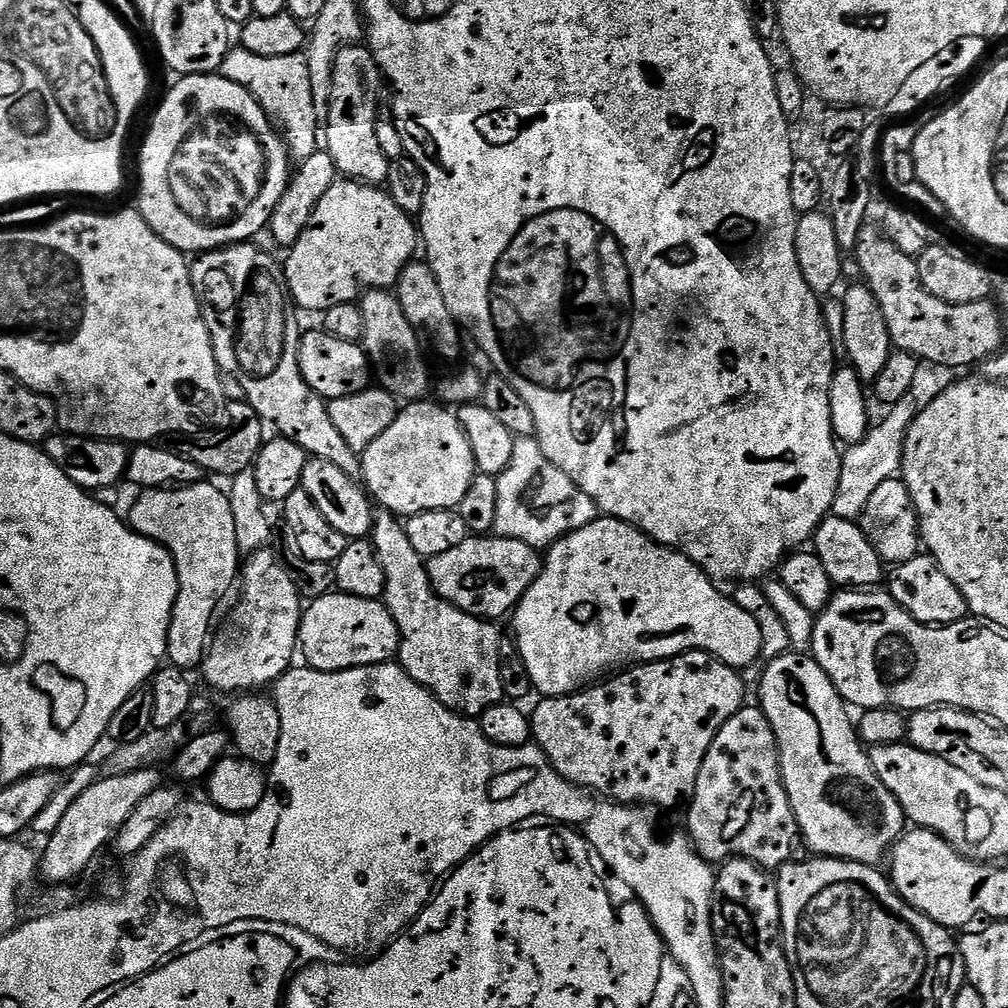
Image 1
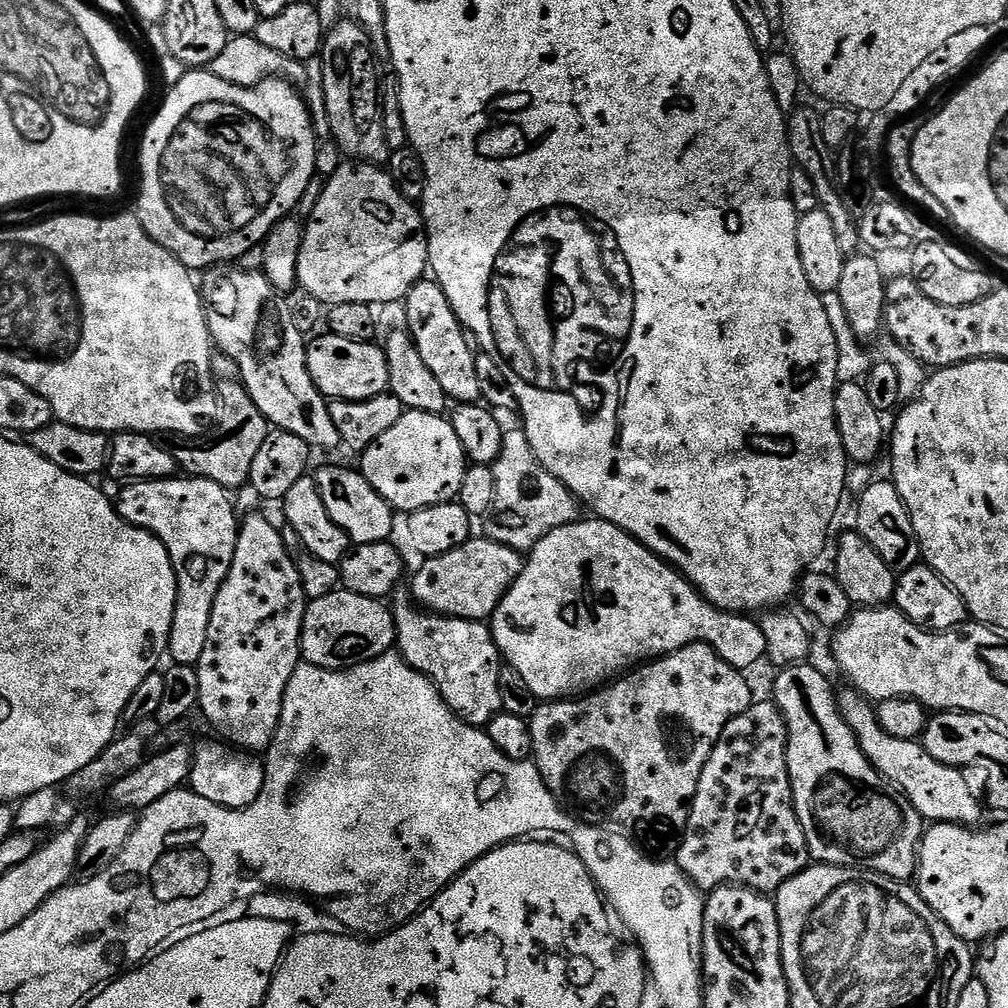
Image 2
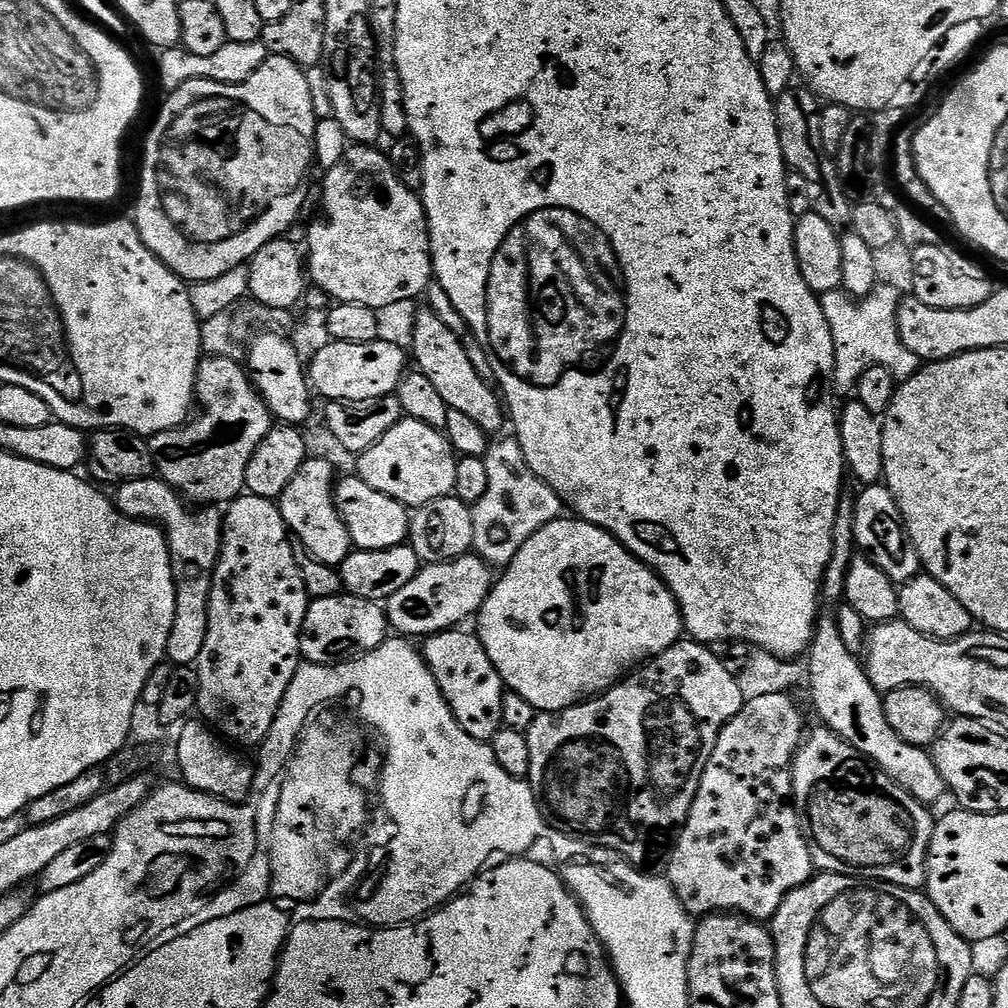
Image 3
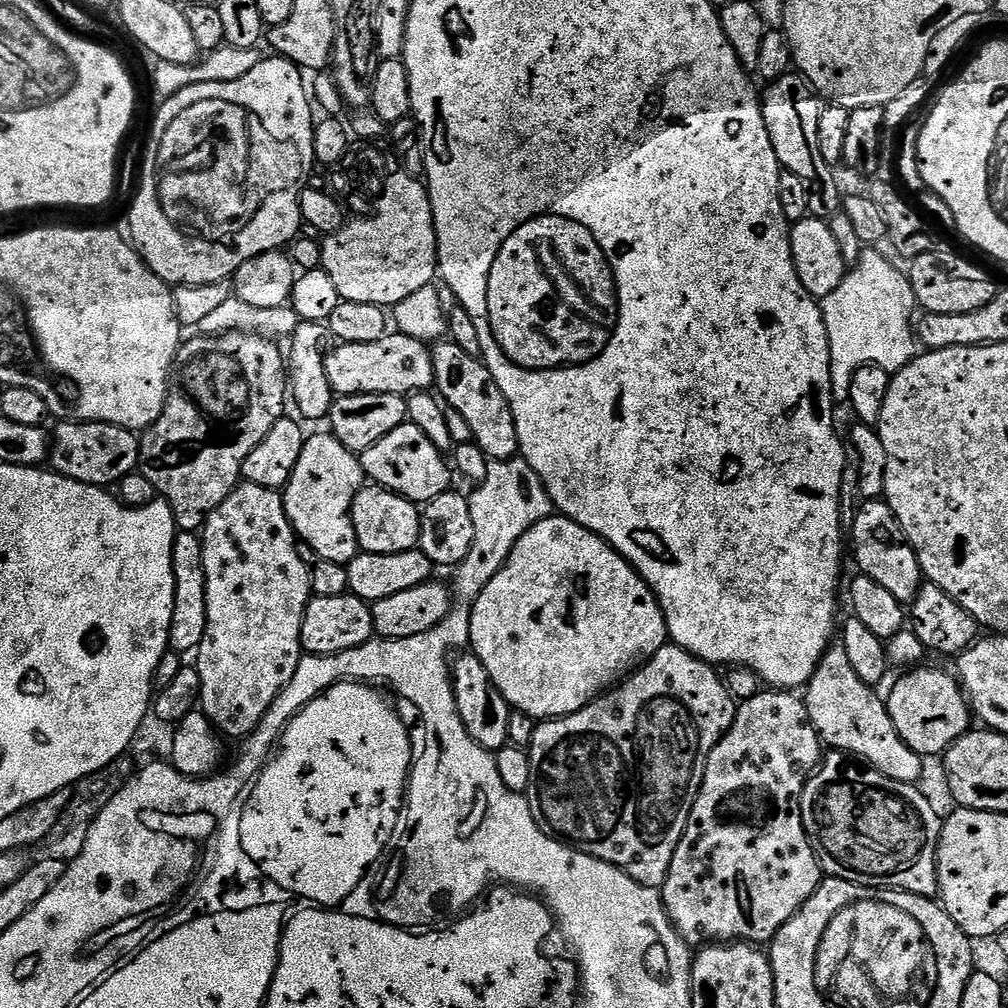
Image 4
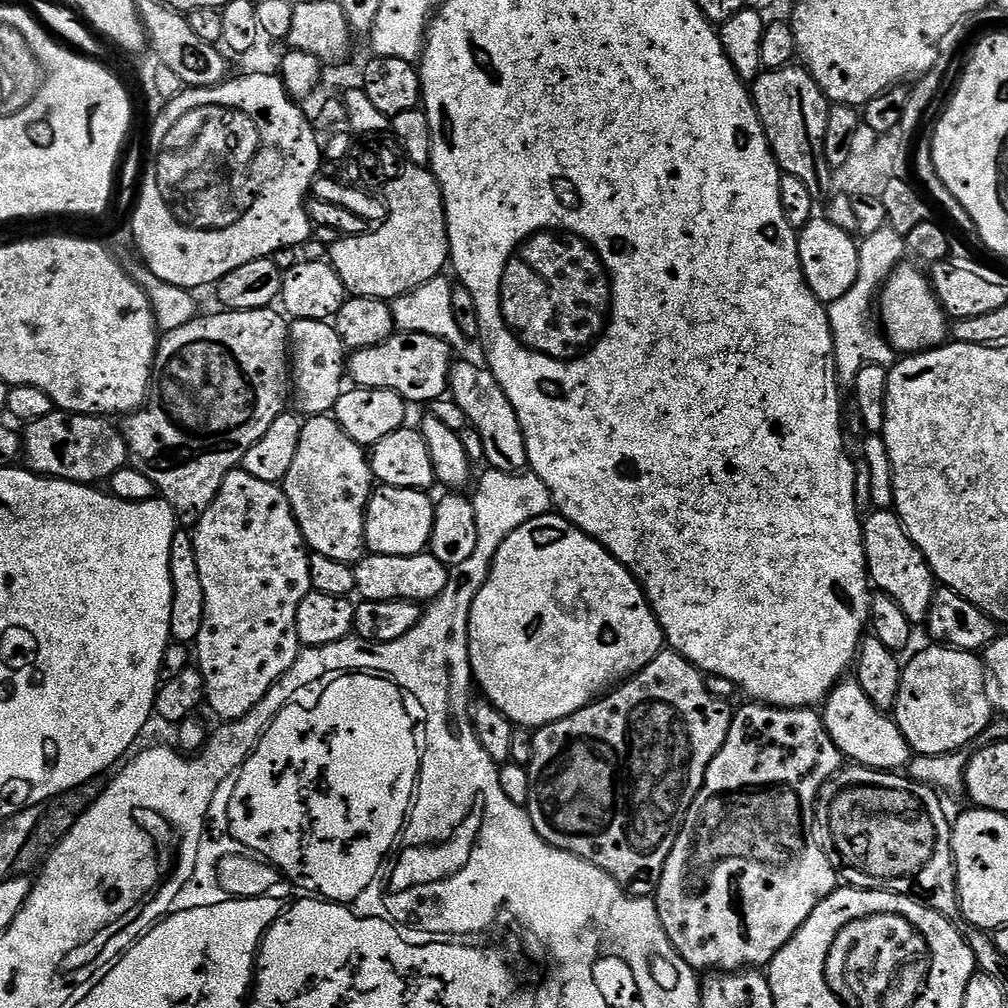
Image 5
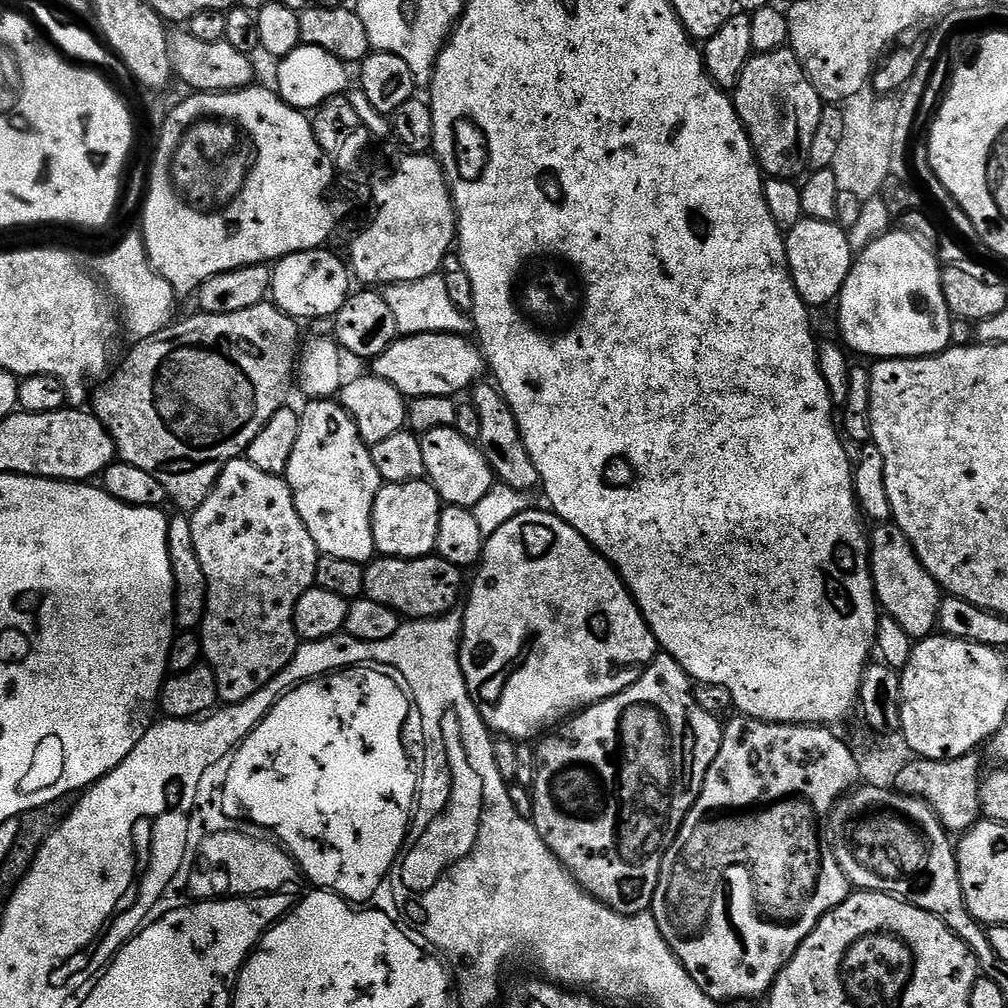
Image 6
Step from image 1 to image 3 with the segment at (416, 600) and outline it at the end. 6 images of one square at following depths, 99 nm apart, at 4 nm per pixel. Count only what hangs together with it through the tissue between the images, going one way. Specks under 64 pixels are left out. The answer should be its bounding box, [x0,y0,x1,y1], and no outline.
[422,630,504,742]

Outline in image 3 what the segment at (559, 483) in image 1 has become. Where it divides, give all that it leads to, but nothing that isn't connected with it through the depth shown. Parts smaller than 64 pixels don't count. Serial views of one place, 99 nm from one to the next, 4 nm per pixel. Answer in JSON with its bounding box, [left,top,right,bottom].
[471,438,562,566]

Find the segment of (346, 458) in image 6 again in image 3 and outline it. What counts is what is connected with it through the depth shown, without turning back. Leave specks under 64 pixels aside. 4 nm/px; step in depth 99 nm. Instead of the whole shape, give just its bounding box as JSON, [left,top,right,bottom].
[279,458,354,566]

